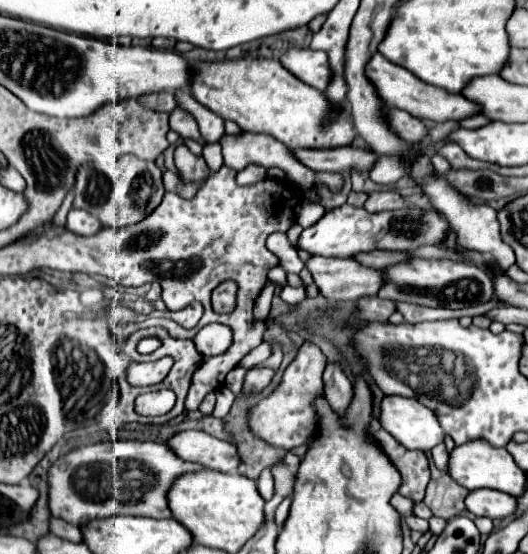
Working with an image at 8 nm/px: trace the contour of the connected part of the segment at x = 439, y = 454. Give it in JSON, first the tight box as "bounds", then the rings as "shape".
{"bounds":[431,443,449,472],"shape":[[[441,443],[431,450],[432,459],[441,471],[447,472],[447,463],[449,460],[449,453],[446,450],[445,444]]]}

